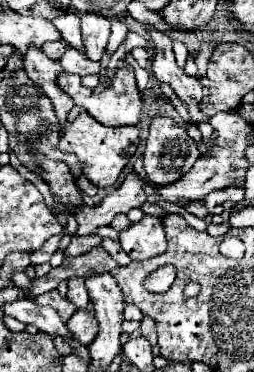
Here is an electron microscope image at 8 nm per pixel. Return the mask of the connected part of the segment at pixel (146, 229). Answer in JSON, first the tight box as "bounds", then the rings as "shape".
{"bounds":[119,214,167,260],"shape":[[[145,214],[141,222],[135,222],[123,230],[119,234],[119,242],[133,260],[147,260],[167,250],[163,224],[157,216],[149,214]]]}

